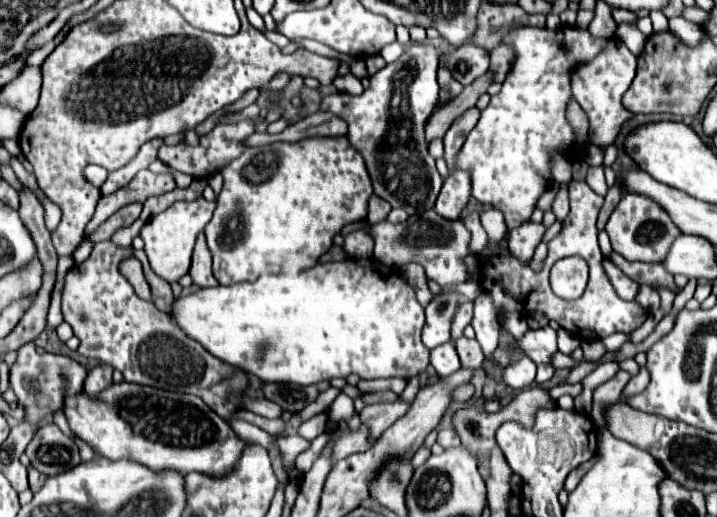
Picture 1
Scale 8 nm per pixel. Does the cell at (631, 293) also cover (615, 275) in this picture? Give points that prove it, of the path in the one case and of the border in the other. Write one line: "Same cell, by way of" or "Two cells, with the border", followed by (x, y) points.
Same cell, by way of (617, 283)

